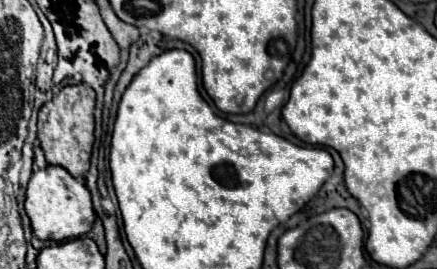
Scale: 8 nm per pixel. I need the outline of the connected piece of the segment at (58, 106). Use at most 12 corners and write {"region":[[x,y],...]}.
{"region":[[67,85],[39,109],[49,165],[83,179],[95,91]]}

